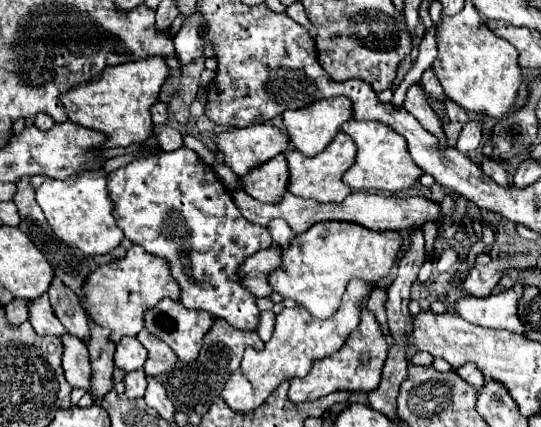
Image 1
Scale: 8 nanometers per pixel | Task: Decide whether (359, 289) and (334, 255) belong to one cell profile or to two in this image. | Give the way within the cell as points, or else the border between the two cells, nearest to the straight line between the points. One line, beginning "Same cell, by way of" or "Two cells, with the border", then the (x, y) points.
Two cells, with the border (309, 313), (319, 319), (326, 319), (332, 316), (333, 311), (336, 311), (341, 304), (342, 296), (348, 287), (349, 281), (355, 277), (374, 284)

